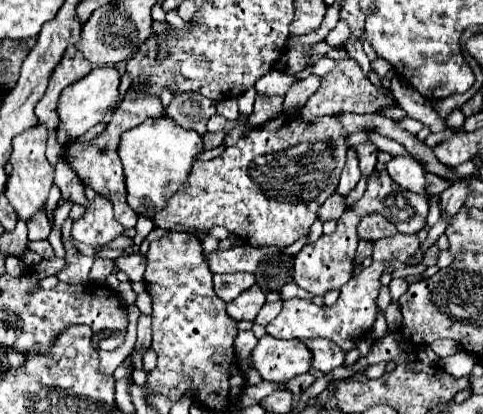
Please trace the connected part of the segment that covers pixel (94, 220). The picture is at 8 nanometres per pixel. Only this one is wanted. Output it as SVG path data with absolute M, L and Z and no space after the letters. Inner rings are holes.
M96 195L86 207L84 215L72 225L72 239L76 243L86 243L92 247L108 245L114 237L118 237L124 227L112 215L112 203L106 195Z

